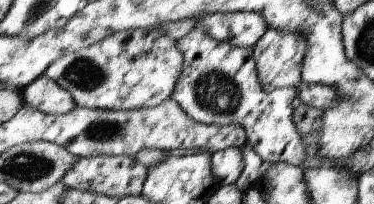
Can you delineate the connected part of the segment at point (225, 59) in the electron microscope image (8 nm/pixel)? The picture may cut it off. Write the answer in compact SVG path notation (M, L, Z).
M201 28L179 38L177 48L183 54L183 68L171 99L187 116L202 124L231 124L243 128L246 144L251 145L264 164L285 162L305 169L306 146L292 120L292 102L299 94L298 87L265 92L259 84L253 49L235 47L232 42L219 42Z

